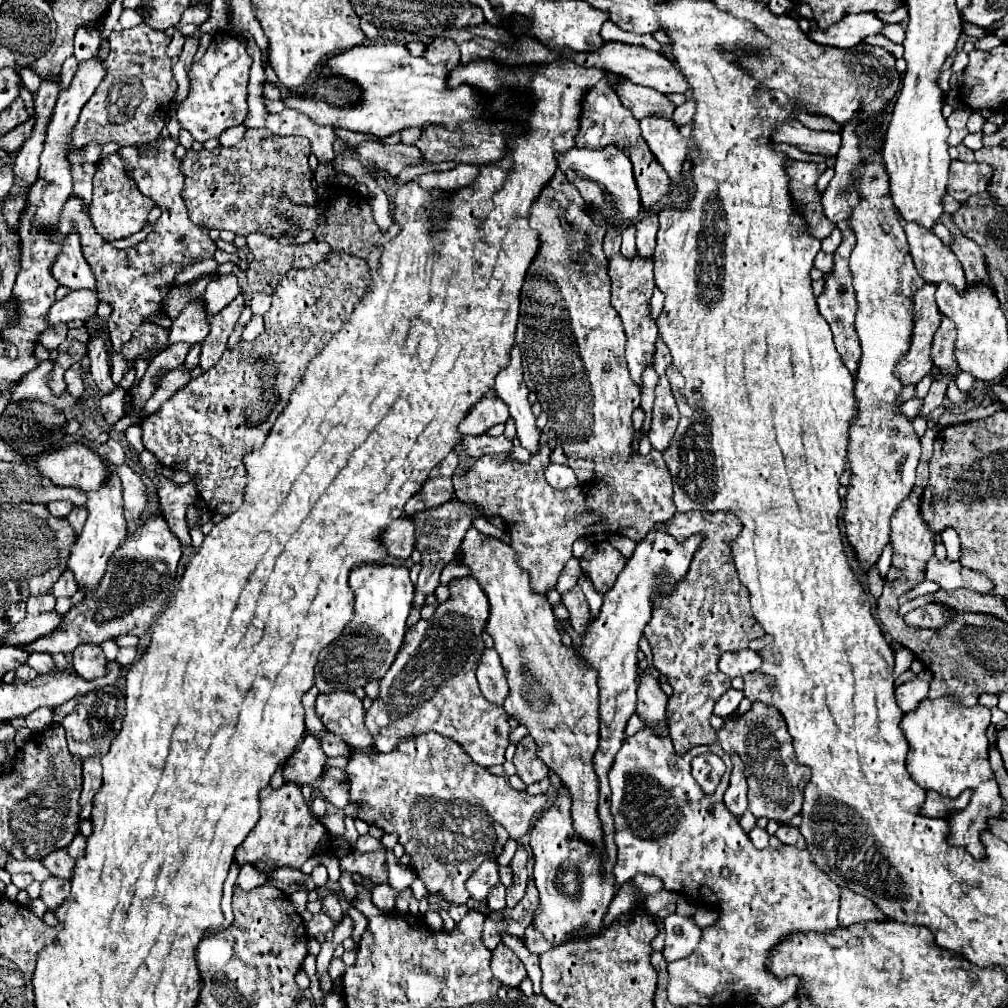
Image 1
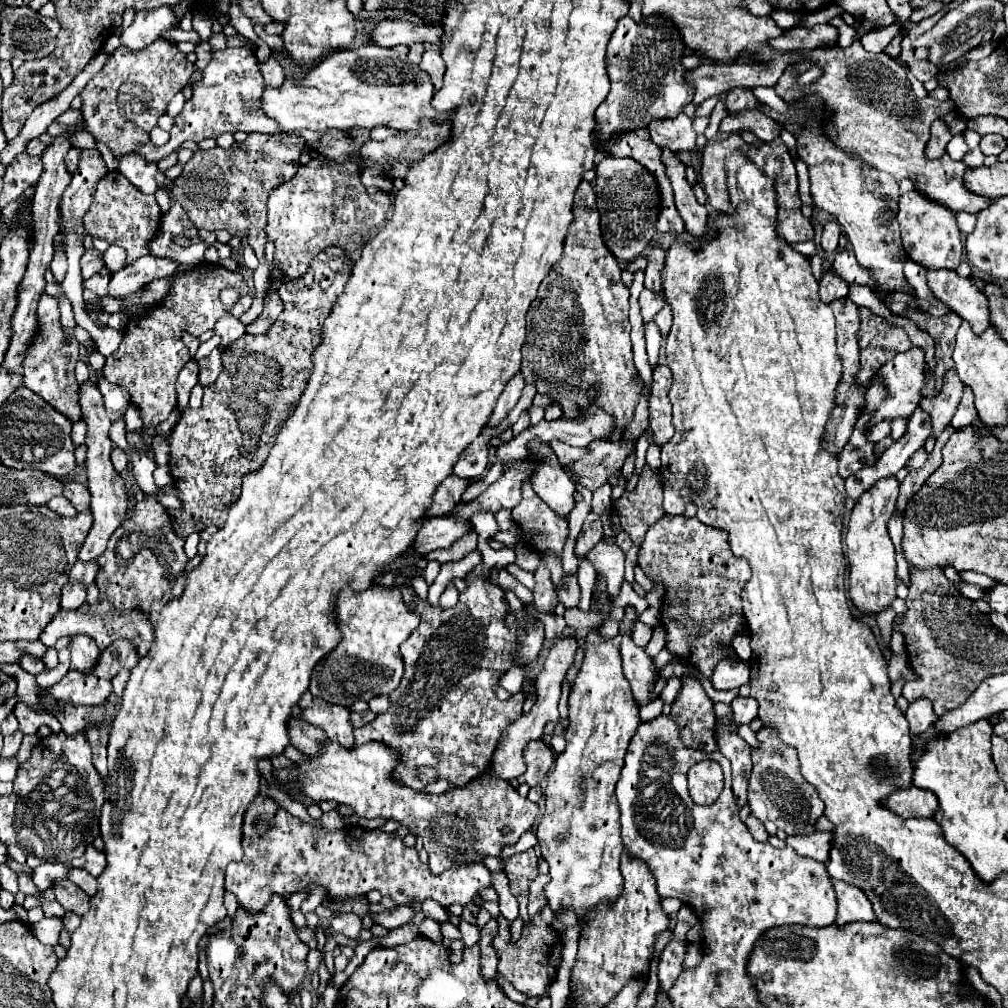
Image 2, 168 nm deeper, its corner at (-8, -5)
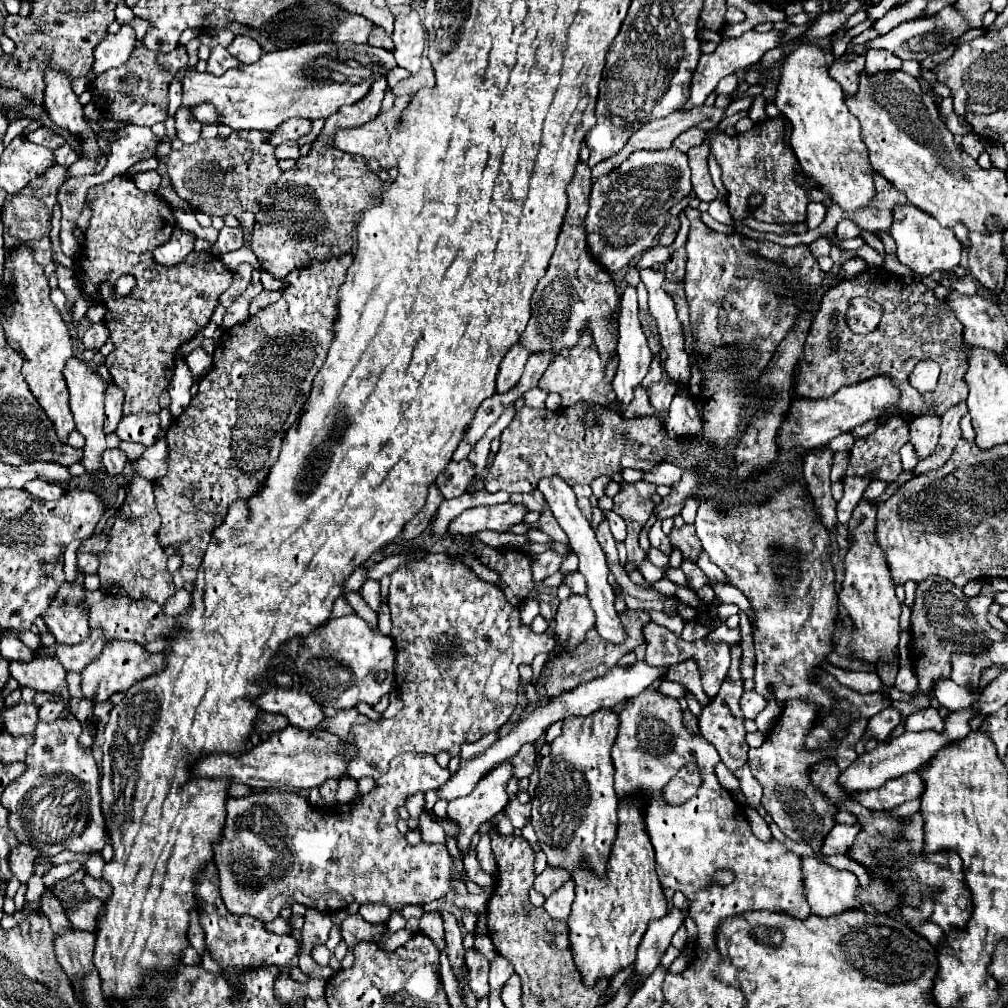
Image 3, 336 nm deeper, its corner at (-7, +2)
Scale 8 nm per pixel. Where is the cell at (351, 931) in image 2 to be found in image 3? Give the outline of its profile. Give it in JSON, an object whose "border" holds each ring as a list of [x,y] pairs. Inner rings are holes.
{"border":[[[352,914],[342,922],[342,938],[348,948],[360,942],[376,942],[380,944],[382,938],[388,934],[388,928],[382,924],[370,924],[360,914]]]}

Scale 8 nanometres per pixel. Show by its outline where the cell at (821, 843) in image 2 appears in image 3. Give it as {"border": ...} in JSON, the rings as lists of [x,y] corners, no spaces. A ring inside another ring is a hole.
{"border":[[[836,824],[836,826],[832,828],[832,834],[828,834],[826,840],[824,840],[822,854],[824,854],[824,856],[846,854],[846,852],[848,852],[848,846],[854,844],[858,832],[860,832],[860,824],[854,824],[854,826]]]}

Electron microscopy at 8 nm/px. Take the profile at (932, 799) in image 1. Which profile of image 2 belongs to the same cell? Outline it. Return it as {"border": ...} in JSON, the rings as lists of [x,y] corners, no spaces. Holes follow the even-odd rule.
{"border":[[[911,787],[907,791],[897,791],[893,797],[887,797],[883,801],[891,811],[905,819],[915,819],[915,817],[933,817],[937,811],[937,795],[933,791],[925,791],[919,787]]]}

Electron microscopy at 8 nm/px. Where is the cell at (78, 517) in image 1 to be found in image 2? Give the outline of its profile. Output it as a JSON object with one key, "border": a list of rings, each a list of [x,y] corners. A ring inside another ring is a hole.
{"border":[[[67,481],[63,495],[75,505],[77,511],[87,511],[89,509],[89,489],[83,483]]]}

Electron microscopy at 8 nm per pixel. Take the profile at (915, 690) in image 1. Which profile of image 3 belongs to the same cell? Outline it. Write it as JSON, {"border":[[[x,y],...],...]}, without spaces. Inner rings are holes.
{"border":[[[926,708],[916,714],[910,714],[906,720],[906,730],[920,732],[920,730],[944,730],[942,718],[938,716],[936,708]]]}

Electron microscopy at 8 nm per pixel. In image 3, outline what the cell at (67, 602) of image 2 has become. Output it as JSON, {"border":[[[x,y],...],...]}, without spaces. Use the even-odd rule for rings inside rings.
{"border":[[[78,552],[78,568],[84,572],[84,574],[94,574],[98,570],[98,554],[84,554],[84,552]]]}

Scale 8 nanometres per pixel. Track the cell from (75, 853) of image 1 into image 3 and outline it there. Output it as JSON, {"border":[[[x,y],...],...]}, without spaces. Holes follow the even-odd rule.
{"border":[[[92,852],[92,854],[90,854],[90,858],[88,858],[88,862],[86,862],[84,866],[88,868],[88,874],[90,874],[92,878],[102,878],[104,860],[102,860],[102,856],[100,856],[98,852]]]}

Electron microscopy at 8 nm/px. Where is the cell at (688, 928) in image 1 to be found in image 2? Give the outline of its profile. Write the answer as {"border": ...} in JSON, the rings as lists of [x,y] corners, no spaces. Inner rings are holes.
{"border":[[[675,935],[671,937],[669,945],[663,949],[661,959],[659,959],[659,985],[669,991],[679,973],[683,971],[683,959],[687,955],[687,939],[677,939]]]}

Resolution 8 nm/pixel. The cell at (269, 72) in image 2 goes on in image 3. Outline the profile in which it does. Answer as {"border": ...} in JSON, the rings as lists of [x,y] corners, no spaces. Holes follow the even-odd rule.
{"border":[[[236,36],[228,46],[228,52],[242,64],[252,64],[256,62],[256,58],[262,56],[262,48],[258,46],[258,42],[248,36]]]}

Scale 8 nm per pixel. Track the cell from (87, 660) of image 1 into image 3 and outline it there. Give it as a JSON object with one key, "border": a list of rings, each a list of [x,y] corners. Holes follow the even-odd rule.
{"border":[[[80,580],[62,582],[56,598],[52,598],[52,606],[44,614],[44,622],[50,634],[54,634],[56,644],[72,646],[88,638],[90,626],[88,618],[84,618],[80,598],[84,598],[84,586]]]}

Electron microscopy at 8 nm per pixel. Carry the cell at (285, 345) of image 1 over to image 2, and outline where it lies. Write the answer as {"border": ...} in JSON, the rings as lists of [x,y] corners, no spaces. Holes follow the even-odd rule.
{"border":[[[329,247],[325,251],[321,251],[313,263],[309,265],[305,277],[299,277],[299,281],[283,281],[283,285],[279,287],[279,295],[281,295],[281,301],[283,301],[283,311],[281,315],[277,317],[277,321],[271,325],[271,329],[265,333],[265,335],[243,335],[241,339],[237,339],[235,343],[231,343],[225,351],[223,351],[223,371],[221,375],[217,377],[215,383],[207,385],[205,387],[205,395],[203,395],[203,405],[201,409],[191,409],[187,407],[185,411],[181,411],[181,417],[177,421],[177,425],[171,429],[169,433],[169,445],[171,445],[171,461],[169,461],[169,469],[171,469],[171,475],[177,483],[177,489],[179,489],[179,499],[183,501],[183,511],[187,515],[193,517],[193,527],[179,527],[179,519],[173,519],[173,529],[185,539],[189,533],[193,531],[203,531],[205,527],[209,525],[217,525],[221,527],[225,523],[225,517],[227,517],[227,511],[229,511],[229,505],[233,505],[233,501],[237,501],[239,493],[241,493],[241,475],[253,471],[253,469],[259,469],[263,465],[263,461],[267,459],[271,447],[273,447],[273,441],[279,433],[279,429],[283,427],[283,423],[291,417],[291,413],[295,411],[297,407],[297,401],[305,389],[305,383],[307,383],[307,373],[311,371],[311,355],[313,351],[317,349],[317,345],[321,345],[321,329],[323,329],[323,323],[325,323],[325,317],[329,317],[329,309],[333,309],[333,301],[337,301],[337,297],[341,295],[341,289],[345,287],[345,281],[349,279],[349,273],[353,269],[353,261],[347,257],[347,251],[339,249],[339,247]]]}

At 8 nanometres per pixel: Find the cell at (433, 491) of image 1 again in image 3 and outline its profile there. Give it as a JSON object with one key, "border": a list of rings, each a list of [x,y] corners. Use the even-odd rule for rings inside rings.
{"border":[[[450,460],[448,466],[440,472],[436,484],[440,488],[440,492],[444,494],[444,498],[456,498],[462,496],[468,488],[468,484],[474,480],[474,470],[472,470],[472,462],[470,460]]]}

